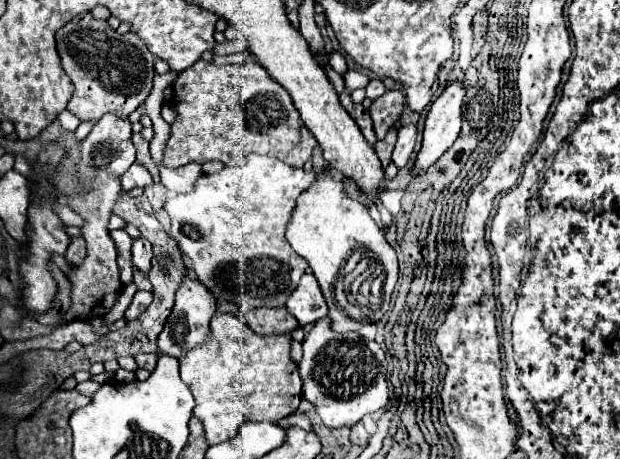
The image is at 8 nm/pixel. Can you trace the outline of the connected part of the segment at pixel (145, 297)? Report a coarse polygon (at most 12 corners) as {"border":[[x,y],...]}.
{"border":[[137,291],[125,319],[137,319],[151,303],[149,291]]}

